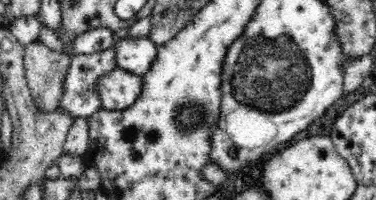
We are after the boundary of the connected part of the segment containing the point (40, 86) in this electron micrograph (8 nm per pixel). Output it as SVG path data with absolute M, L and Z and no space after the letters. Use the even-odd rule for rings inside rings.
M39 39L25 46L24 62L32 101L40 113L55 112L64 97L64 79L72 57L50 51Z

